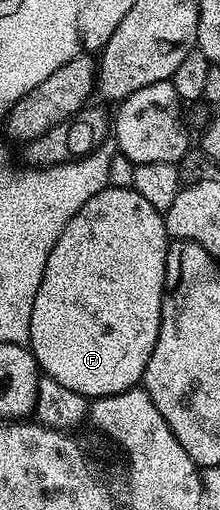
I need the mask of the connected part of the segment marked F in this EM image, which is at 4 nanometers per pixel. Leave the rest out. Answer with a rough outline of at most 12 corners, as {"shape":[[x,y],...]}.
{"shape":[[131,187],[56,239],[32,307],[43,375],[137,387],[170,237]]}

